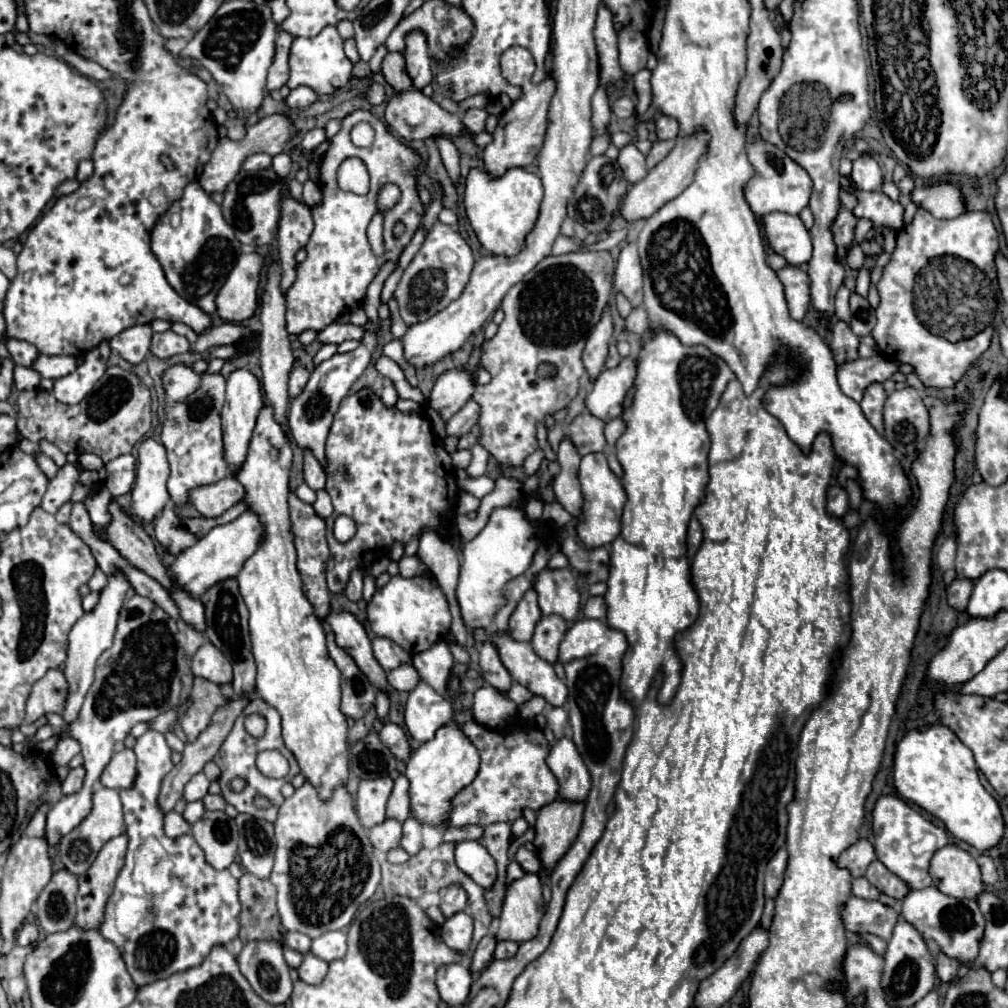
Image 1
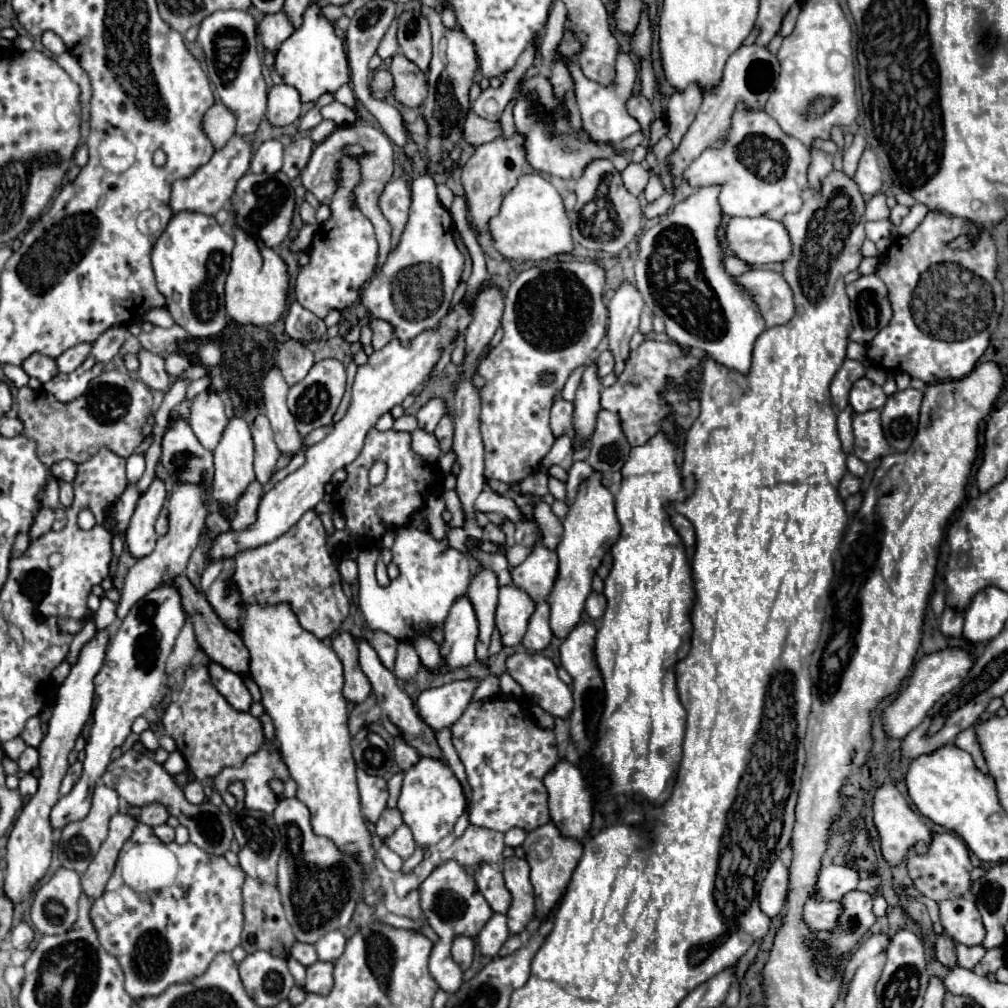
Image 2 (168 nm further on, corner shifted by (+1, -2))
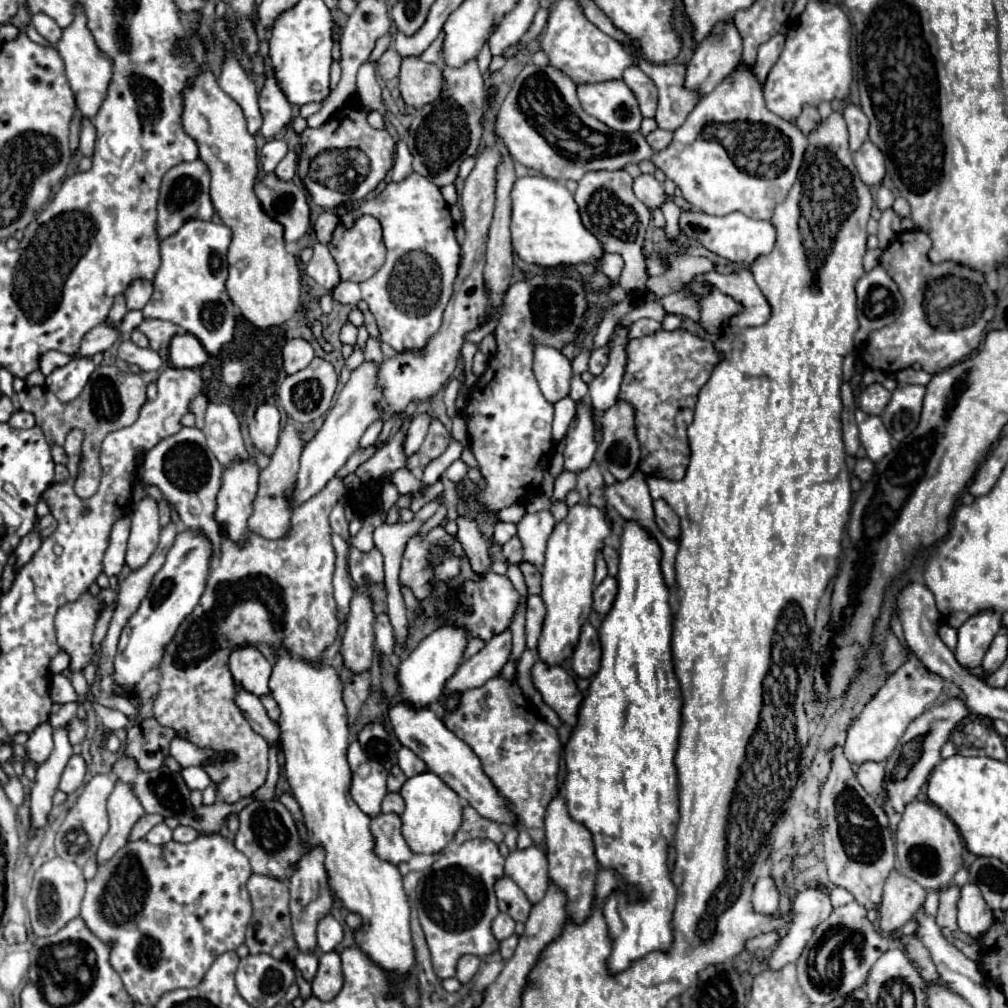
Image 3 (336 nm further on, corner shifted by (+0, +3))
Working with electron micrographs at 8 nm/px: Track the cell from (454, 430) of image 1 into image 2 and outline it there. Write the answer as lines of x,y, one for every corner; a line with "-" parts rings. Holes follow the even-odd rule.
444,415
434,431
434,435
438,437
440,441
440,447
442,451
448,451
452,447
452,435
454,435
454,425
452,425
452,419
448,415

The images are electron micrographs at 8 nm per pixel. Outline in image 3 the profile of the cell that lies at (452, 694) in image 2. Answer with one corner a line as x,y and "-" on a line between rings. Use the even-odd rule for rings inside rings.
511,630
495,634
475,656
465,660
447,682
447,692
465,692
483,686
489,678
497,676
511,654

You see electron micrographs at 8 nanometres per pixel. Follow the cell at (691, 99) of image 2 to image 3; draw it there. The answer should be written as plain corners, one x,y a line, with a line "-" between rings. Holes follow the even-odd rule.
719,22
699,44
695,56
691,58
691,62
687,64
687,80
685,86
699,90
701,96
713,92
713,88
717,84
721,84
721,80
731,74
737,66
741,64
741,36
737,34
737,28
733,26
733,22

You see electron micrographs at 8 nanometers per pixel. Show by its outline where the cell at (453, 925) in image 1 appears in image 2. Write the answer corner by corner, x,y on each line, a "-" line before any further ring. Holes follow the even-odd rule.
458,935
452,941
452,957
454,961
466,971
472,965
472,957
474,957
474,941
466,935

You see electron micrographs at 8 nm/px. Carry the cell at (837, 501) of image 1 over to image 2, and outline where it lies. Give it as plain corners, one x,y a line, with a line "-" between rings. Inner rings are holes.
844,475
844,479
840,481
840,487
838,487
838,493
842,499
848,499
850,495
858,493
858,487
860,487
858,479
854,479
852,475

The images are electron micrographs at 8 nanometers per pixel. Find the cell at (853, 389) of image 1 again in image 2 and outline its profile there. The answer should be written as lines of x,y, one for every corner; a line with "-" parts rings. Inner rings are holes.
860,377
858,381
854,381
850,389
850,405
856,413
878,409
884,403
886,403
886,395
880,385
872,383
868,377

